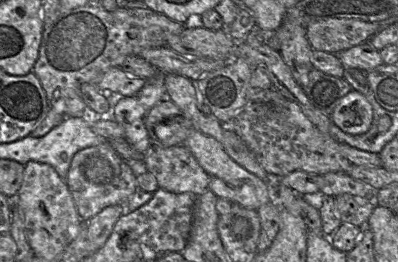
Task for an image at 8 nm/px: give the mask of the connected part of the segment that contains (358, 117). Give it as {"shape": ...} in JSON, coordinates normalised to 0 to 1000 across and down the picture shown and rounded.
{"shape":[[[887,340],[847,397],[832,454],[872,511],[915,511],[935,477],[937,408],[910,355]]]}

